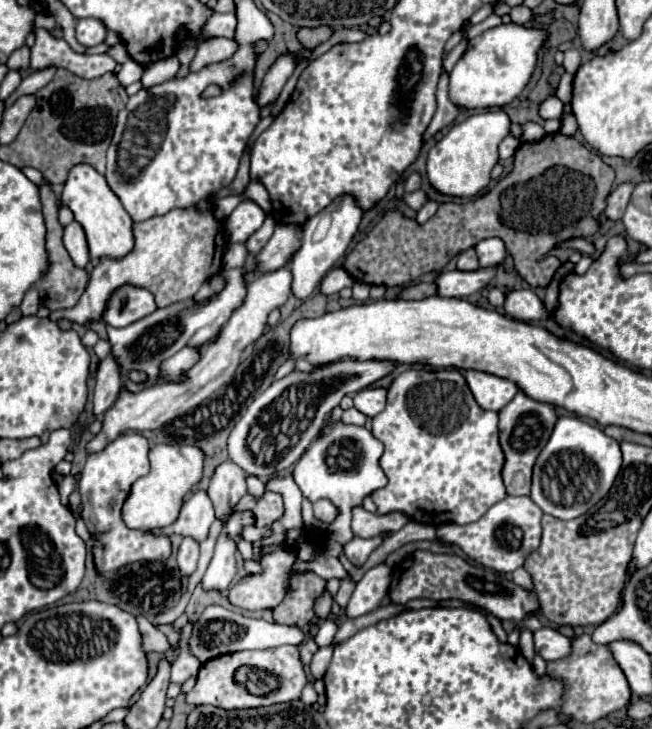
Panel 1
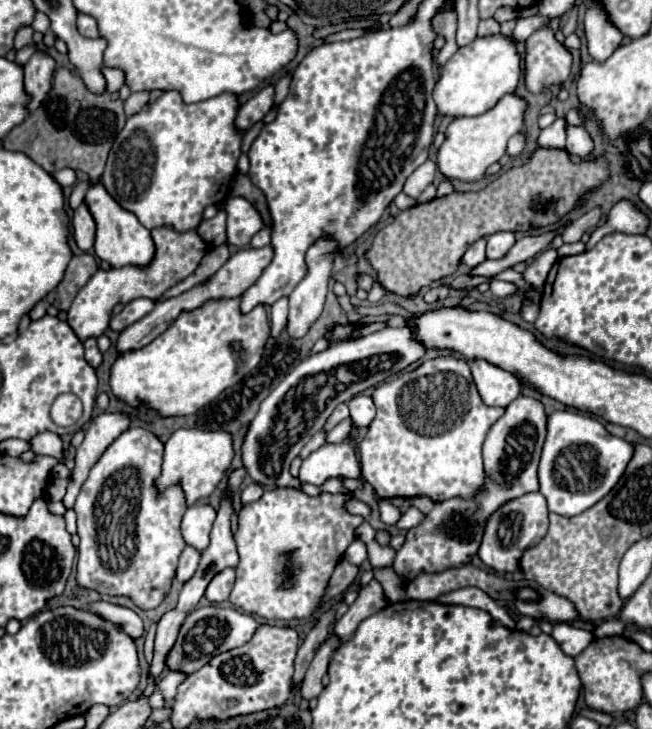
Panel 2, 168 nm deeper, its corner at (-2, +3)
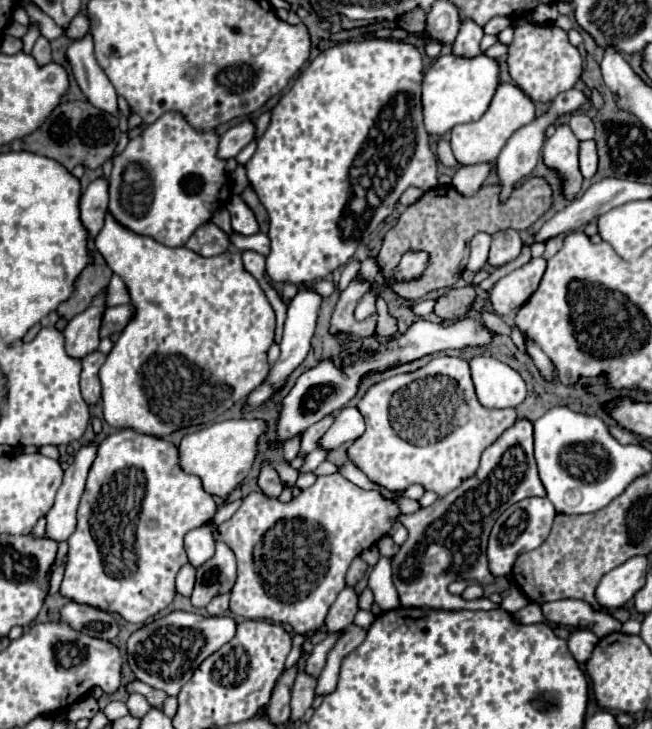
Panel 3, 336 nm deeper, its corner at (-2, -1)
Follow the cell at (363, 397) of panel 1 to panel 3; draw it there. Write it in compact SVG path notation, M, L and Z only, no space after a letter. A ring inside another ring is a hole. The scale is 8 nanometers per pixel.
M343 408L341 412L337 412L333 426L327 430L327 434L321 438L321 446L323 448L339 448L345 442L353 442L357 440L361 434L365 432L365 418L363 414L355 408Z

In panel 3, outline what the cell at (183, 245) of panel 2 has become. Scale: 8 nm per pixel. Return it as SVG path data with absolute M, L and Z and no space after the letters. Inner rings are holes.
M99 292L91 306L83 310L81 314L73 316L69 324L65 326L65 348L67 354L73 358L83 358L89 352L95 352L99 346L99 328L103 322L103 312L107 308L105 304L107 292Z

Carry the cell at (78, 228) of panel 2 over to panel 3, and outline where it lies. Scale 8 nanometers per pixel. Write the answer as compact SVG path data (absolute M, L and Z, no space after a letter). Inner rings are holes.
M97 178L95 182L89 184L89 188L83 192L81 196L81 222L87 230L87 234L91 238L95 238L99 234L99 230L103 228L103 218L107 212L107 180Z

